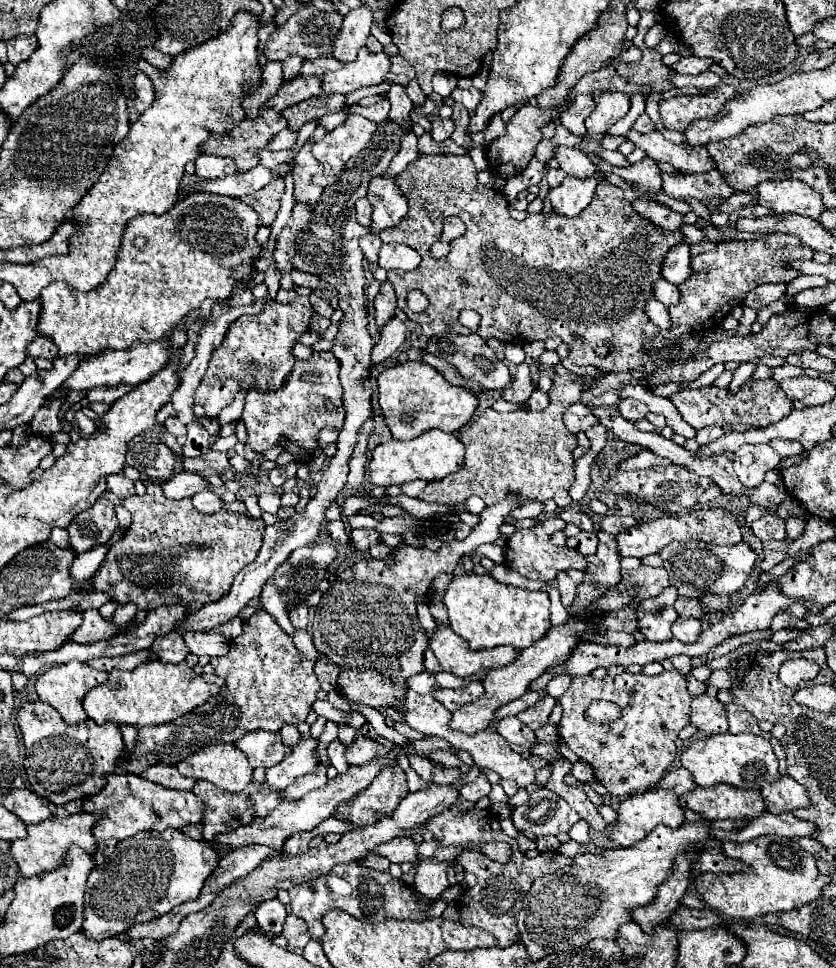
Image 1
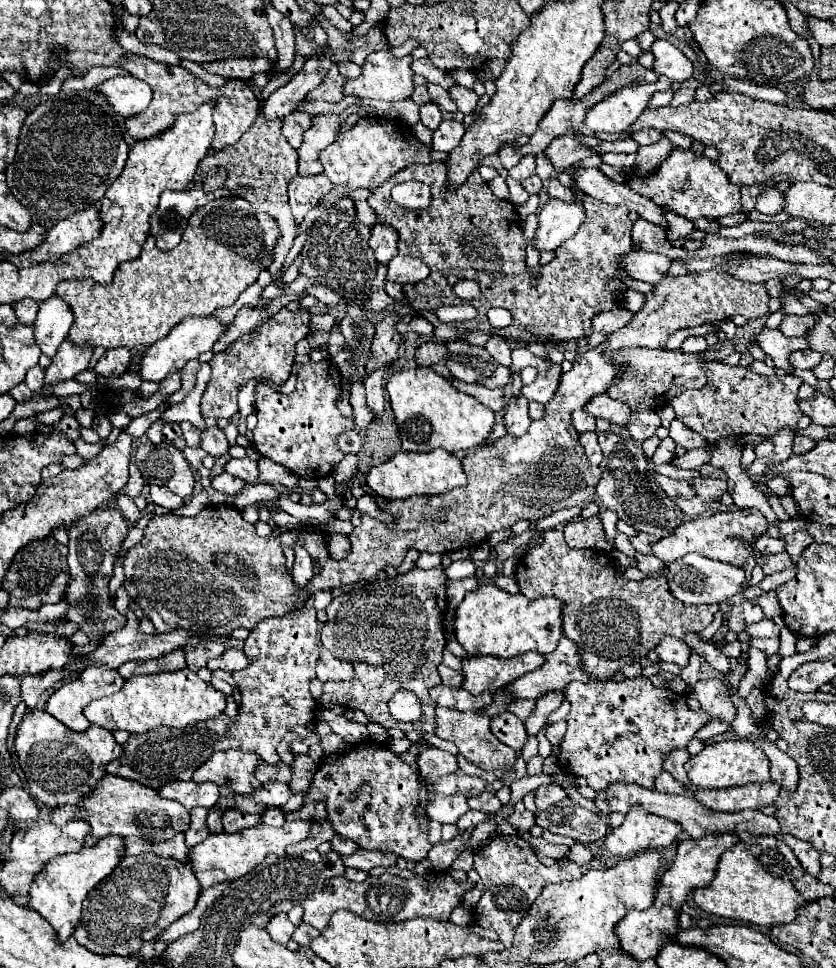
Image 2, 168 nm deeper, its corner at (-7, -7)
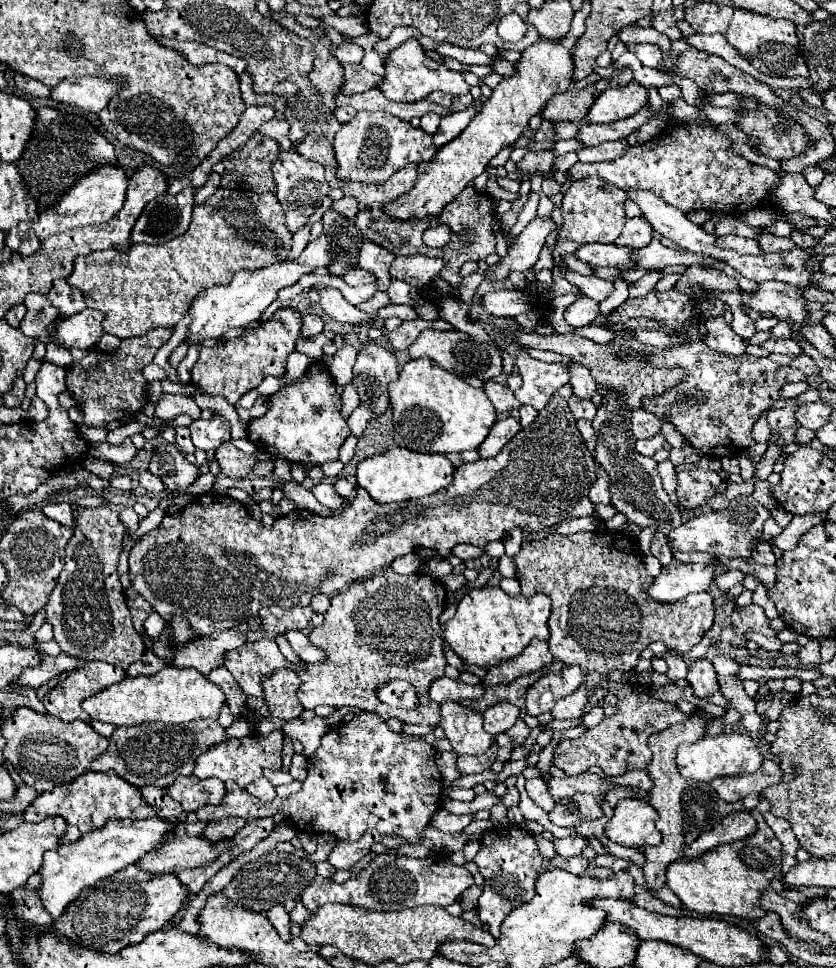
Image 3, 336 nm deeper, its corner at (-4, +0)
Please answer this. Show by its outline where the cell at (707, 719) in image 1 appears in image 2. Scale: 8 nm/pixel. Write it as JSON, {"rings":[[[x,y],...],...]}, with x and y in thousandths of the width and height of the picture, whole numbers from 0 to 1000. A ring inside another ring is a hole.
{"rings":[[[844,699],[837,701],[830,710],[828,710],[828,718],[830,722],[837,724],[840,732],[852,741],[852,743],[861,743],[868,747],[876,747],[880,732],[876,730],[876,724],[871,722],[871,712],[868,708],[859,701],[859,699]]]}

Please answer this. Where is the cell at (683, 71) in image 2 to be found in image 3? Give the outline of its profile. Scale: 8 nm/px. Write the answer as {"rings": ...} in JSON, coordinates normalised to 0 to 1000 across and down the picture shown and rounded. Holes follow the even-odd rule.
{"rings":[[[752,45],[752,52],[776,70],[788,70],[793,64],[793,52],[786,45]]]}

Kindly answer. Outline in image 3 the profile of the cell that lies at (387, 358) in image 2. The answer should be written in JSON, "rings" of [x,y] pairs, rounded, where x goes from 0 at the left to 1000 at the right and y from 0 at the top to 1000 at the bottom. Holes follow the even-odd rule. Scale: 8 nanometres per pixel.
{"rings":[[[439,355],[429,362],[422,378],[422,397],[432,415],[441,415],[451,430],[456,430],[465,417],[463,397],[475,393],[477,380],[472,366],[456,355]]]}

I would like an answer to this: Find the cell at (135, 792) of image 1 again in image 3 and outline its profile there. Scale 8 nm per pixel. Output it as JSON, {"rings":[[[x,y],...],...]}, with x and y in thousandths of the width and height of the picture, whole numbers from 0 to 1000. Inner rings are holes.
{"rings":[[[104,798],[102,802],[87,806],[87,810],[73,810],[63,818],[47,820],[28,839],[28,847],[32,849],[49,849],[56,843],[75,843],[80,847],[75,870],[90,870],[99,862],[121,855],[128,847],[183,845],[188,843],[188,835],[176,835],[173,826],[169,826],[169,818],[164,818],[164,812],[154,810],[152,806],[142,806],[138,798]]]}

